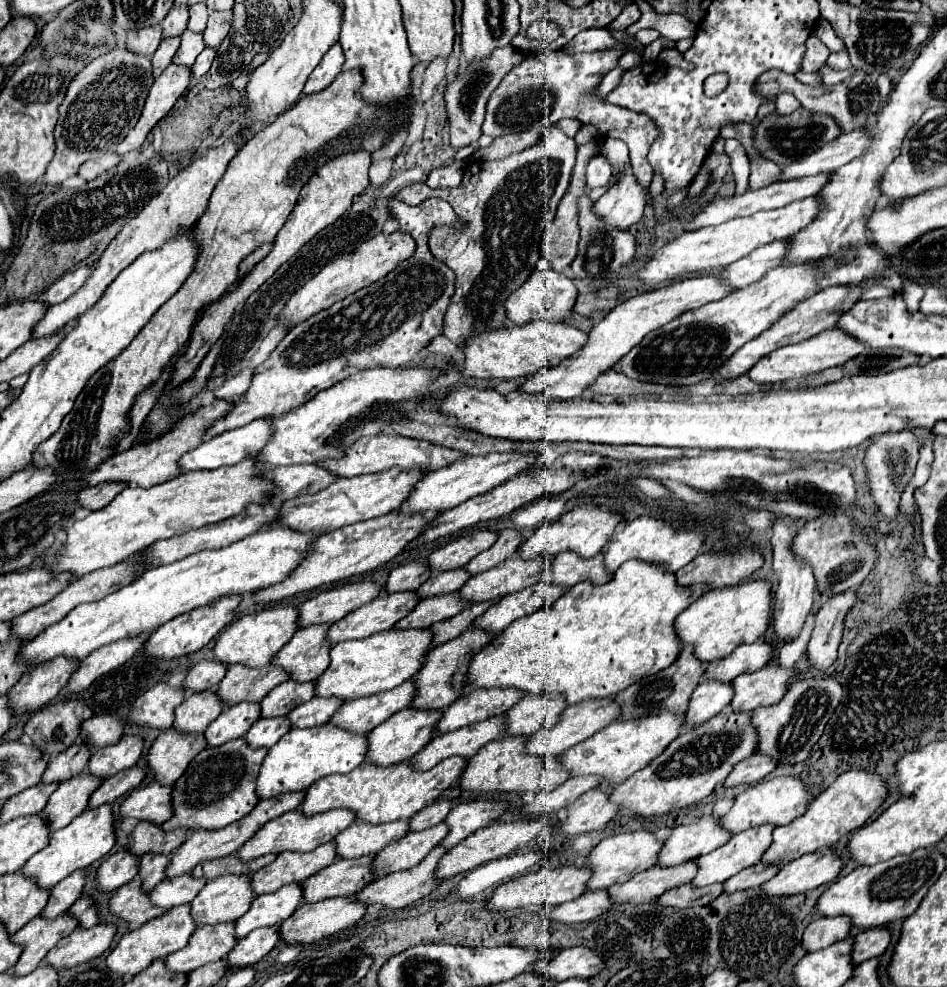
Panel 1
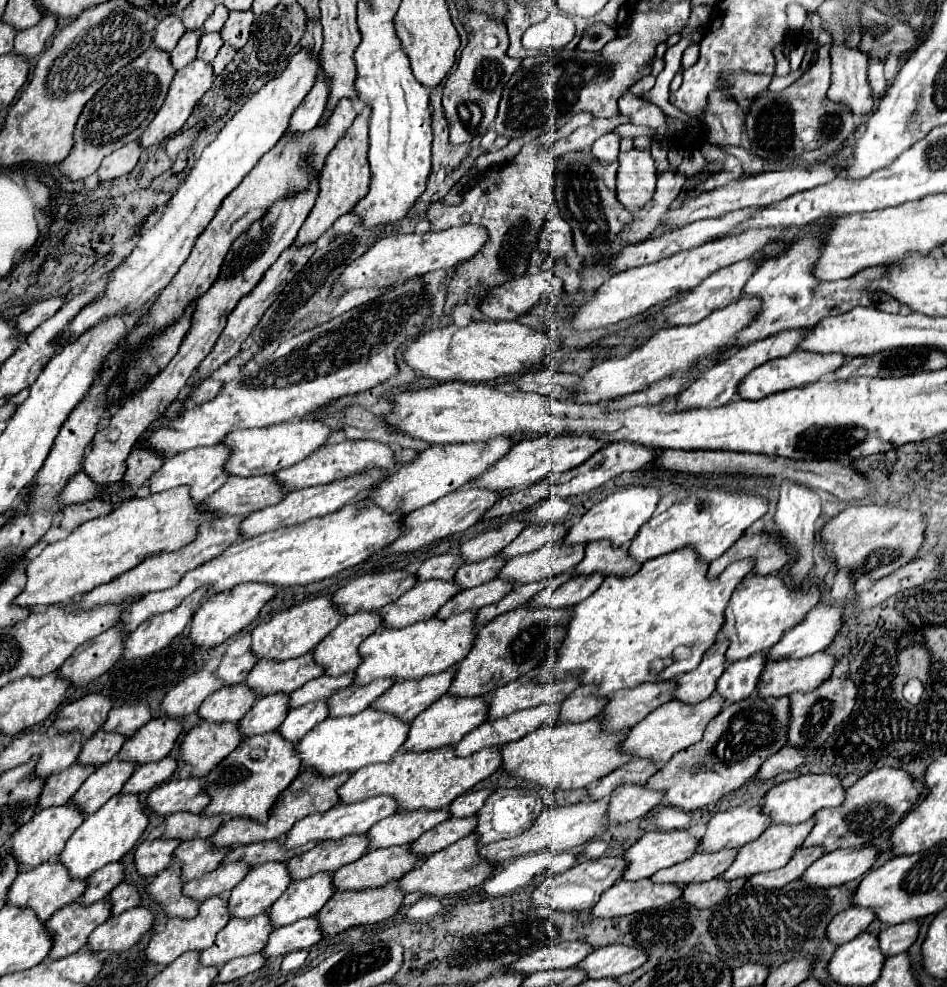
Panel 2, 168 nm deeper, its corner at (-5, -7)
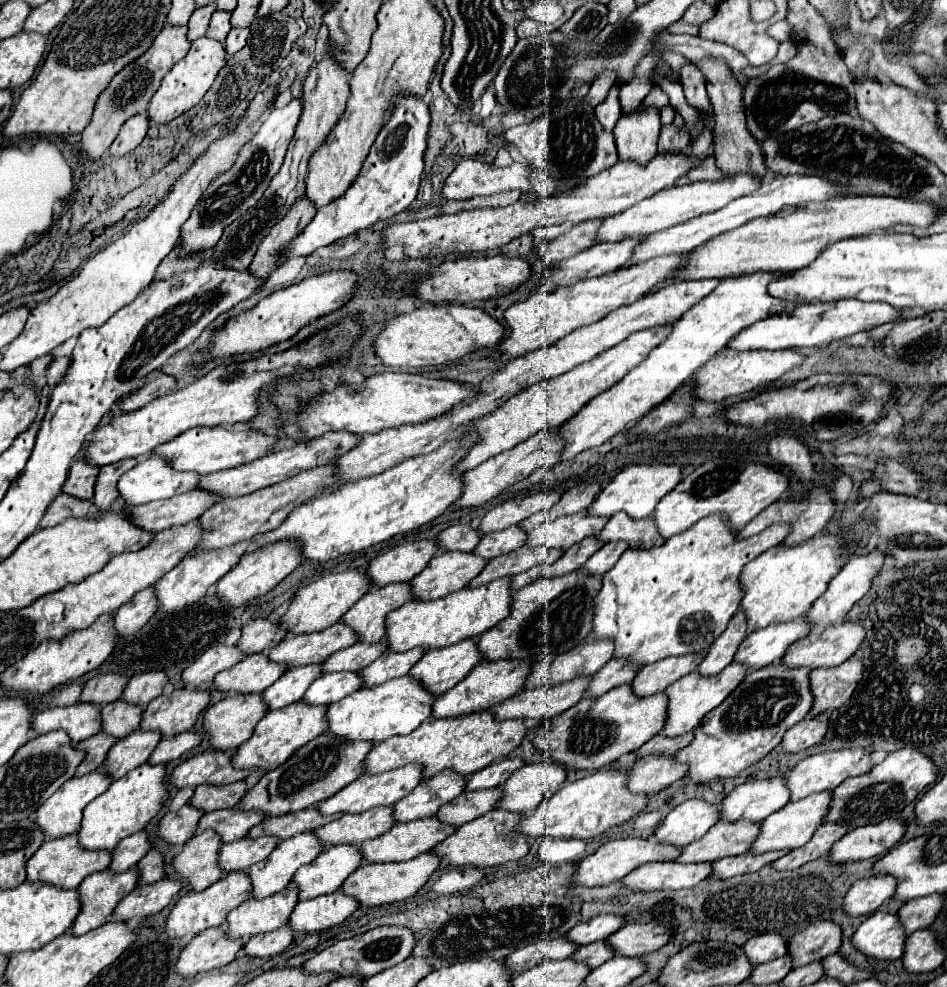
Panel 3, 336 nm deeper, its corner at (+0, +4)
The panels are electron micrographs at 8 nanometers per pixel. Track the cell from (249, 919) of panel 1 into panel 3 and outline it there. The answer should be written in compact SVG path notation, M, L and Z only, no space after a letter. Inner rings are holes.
M356 845L326 847L312 863L302 865L294 873L292 883L300 889L298 901L334 893L340 889L344 879L360 867L360 863L362 857Z

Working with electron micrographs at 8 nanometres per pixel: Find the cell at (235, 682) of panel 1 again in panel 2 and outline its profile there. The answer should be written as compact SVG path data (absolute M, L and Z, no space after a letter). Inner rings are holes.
M307 652L291 660L259 660L249 672L247 686L259 696L287 692L301 688L311 678L323 674L323 666L313 660L313 652Z

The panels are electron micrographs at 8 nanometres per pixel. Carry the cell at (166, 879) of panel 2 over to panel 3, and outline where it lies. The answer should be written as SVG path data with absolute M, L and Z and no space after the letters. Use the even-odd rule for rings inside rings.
M204 831L186 841L182 851L172 859L174 871L190 891L200 893L222 877L216 865L220 845L220 837L214 831Z

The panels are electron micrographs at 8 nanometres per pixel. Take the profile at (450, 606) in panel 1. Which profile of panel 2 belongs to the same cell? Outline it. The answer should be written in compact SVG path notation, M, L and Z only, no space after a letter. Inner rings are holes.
M493 578L481 586L475 586L475 588L467 588L467 590L461 590L457 596L453 596L439 612L437 612L437 618L447 618L449 614L457 614L457 612L465 612L465 610L479 610L483 606L489 606L489 604L495 604L499 602L503 596L507 596L511 590L513 590L513 582L509 580L503 580L503 578Z

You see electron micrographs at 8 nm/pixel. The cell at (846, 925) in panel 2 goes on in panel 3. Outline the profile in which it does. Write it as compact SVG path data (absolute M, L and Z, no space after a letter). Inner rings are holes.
M868 877L852 885L844 897L844 913L850 917L874 913L886 899L894 895L896 881L892 877Z

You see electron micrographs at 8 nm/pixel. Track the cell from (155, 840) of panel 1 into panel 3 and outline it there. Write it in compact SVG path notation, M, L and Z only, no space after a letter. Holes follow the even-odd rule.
M236 781L230 785L200 785L200 789L194 789L194 795L190 797L190 805L194 809L200 809L202 813L218 811L218 809L232 809L246 793L246 783Z

